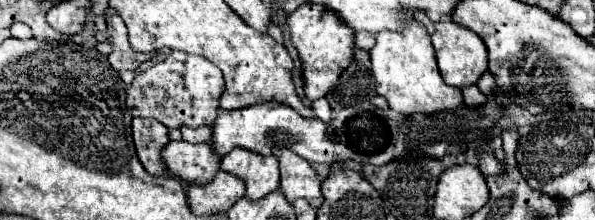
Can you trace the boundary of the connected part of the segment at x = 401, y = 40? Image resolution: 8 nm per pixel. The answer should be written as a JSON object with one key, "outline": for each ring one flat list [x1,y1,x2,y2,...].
{"outline":[[406,16,400,32,378,32,376,44,368,54,372,60,376,92,388,100,392,110,404,116,412,116,420,112,432,114,436,110,454,110,464,104,462,92,442,80,430,44,430,34,416,18]]}

